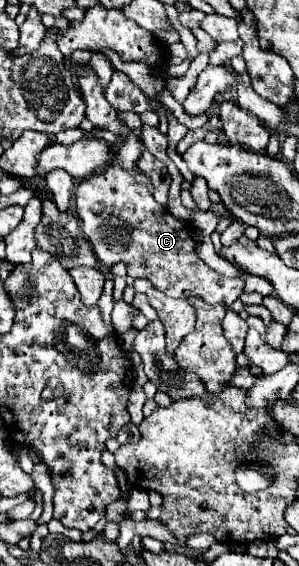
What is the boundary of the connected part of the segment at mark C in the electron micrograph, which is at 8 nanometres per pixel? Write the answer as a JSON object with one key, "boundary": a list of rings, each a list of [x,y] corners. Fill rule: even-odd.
{"boundary":[[[84,72],[78,80],[82,98],[86,102],[86,118],[100,128],[116,132],[124,138],[116,152],[112,166],[102,174],[92,174],[82,180],[76,188],[76,214],[82,222],[82,232],[92,244],[92,250],[102,266],[114,266],[124,262],[128,266],[128,276],[148,278],[156,288],[166,292],[166,296],[180,298],[184,292],[204,298],[208,304],[232,306],[232,302],[242,294],[242,278],[226,278],[212,270],[198,256],[198,242],[192,238],[190,224],[176,220],[166,206],[158,204],[154,198],[152,180],[138,170],[136,162],[142,154],[142,142],[126,126],[116,120],[116,110],[106,102],[104,90],[92,72]]]}

